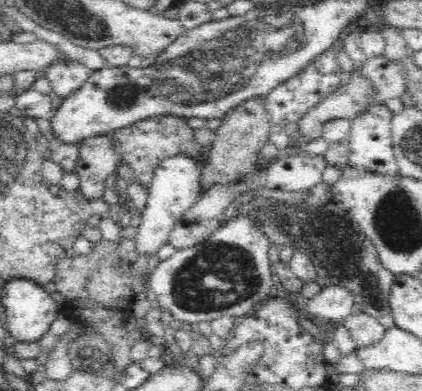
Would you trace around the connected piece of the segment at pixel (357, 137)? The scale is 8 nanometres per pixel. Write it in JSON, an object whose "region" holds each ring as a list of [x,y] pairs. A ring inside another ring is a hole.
{"region":[[[374,105],[371,111],[360,118],[352,119],[352,127],[348,133],[348,159],[347,167],[360,173],[377,173],[384,177],[399,175],[399,167],[394,157],[391,142],[391,121],[393,117],[386,106]]]}

